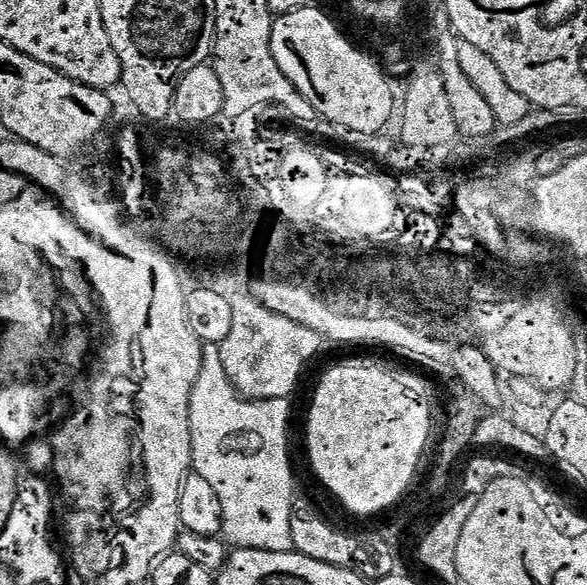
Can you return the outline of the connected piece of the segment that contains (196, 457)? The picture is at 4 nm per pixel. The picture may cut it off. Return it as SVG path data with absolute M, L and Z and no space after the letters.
M206 355L201 373L197 379L196 386L191 394L191 406L189 407L189 425L191 426L191 436L193 438L193 466L192 471L196 475L207 478L211 482L211 487L215 489L215 494L219 494L219 504L223 506L223 536L230 545L237 548L254 548L264 552L292 552L293 534L291 526L293 522L293 464L289 461L289 403L286 398L271 398L270 400L250 400L237 391L236 384L229 381L229 376L225 372L225 367L220 355Z

